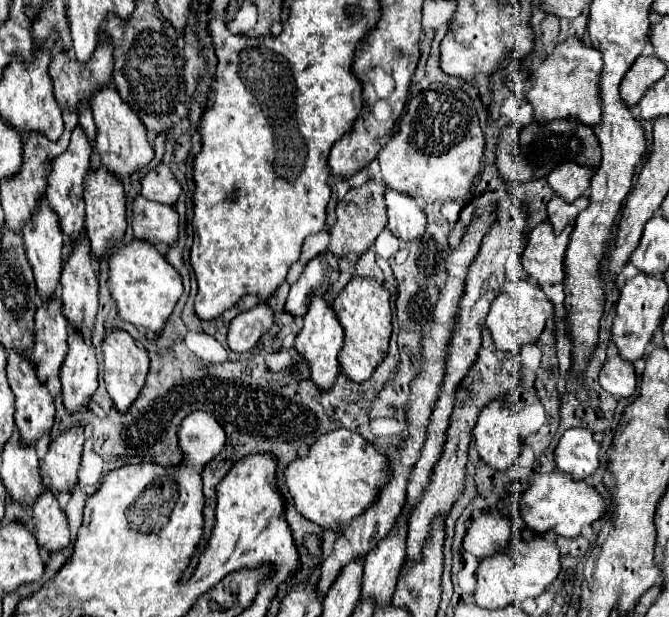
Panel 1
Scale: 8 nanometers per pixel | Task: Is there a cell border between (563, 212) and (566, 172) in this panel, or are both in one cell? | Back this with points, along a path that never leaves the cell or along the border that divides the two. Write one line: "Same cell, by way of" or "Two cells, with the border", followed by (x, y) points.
Two cells, with the border (556, 196), (562, 197), (567, 203), (572, 203), (573, 201), (576, 201), (579, 197), (582, 197), (584, 194), (587, 194)

